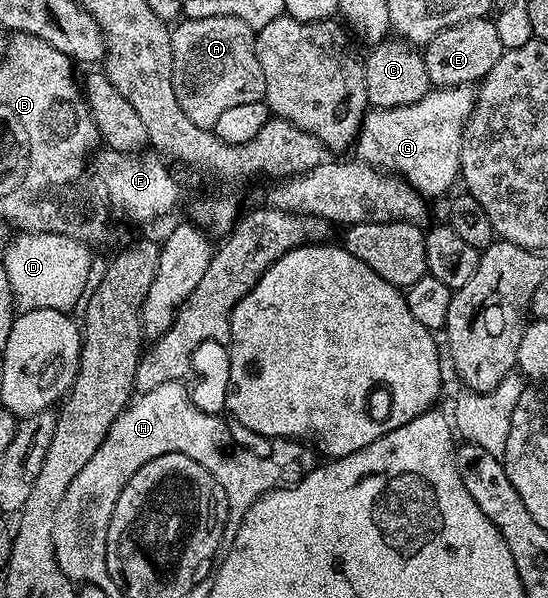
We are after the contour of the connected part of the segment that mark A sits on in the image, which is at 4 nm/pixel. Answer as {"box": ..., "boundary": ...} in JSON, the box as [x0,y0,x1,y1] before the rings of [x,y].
{"box":[172,19,266,129],"boundary":[[[241,19],[181,20],[172,29],[172,54],[174,95],[178,98],[178,107],[186,111],[186,119],[190,119],[190,123],[212,129],[222,116],[222,111],[238,107],[238,103],[264,101],[266,79],[258,63],[256,38],[252,29]]]}

